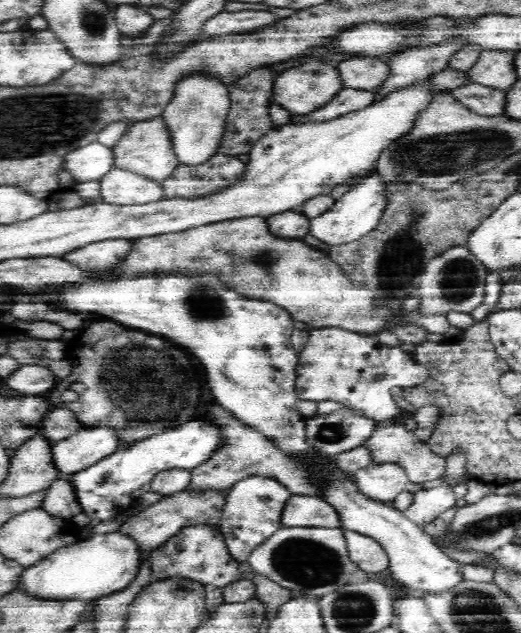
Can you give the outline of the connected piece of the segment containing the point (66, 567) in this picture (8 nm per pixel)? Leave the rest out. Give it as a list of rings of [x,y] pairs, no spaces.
[[[127,532],[95,534],[70,547],[55,550],[37,566],[25,568],[16,589],[27,590],[40,599],[96,601],[124,590],[140,573],[143,560],[140,543]]]

